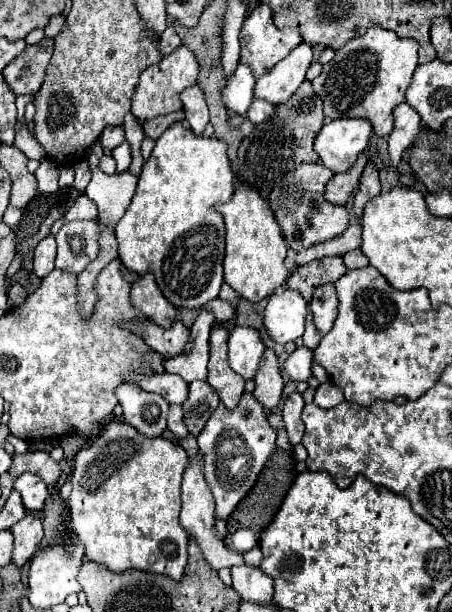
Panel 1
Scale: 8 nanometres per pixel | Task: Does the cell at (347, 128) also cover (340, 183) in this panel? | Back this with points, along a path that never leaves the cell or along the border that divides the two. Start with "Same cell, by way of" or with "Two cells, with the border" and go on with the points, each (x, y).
Two cells, with the border (334, 174), (348, 172), (355, 165), (355, 162), (358, 160), (358, 157), (362, 153), (367, 152)

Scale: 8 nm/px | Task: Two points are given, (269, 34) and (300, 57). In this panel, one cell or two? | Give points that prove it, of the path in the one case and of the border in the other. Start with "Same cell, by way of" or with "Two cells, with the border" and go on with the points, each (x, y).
Two cells, with the border (256, 79), (271, 70), (283, 58), (286, 58), (302, 41)

